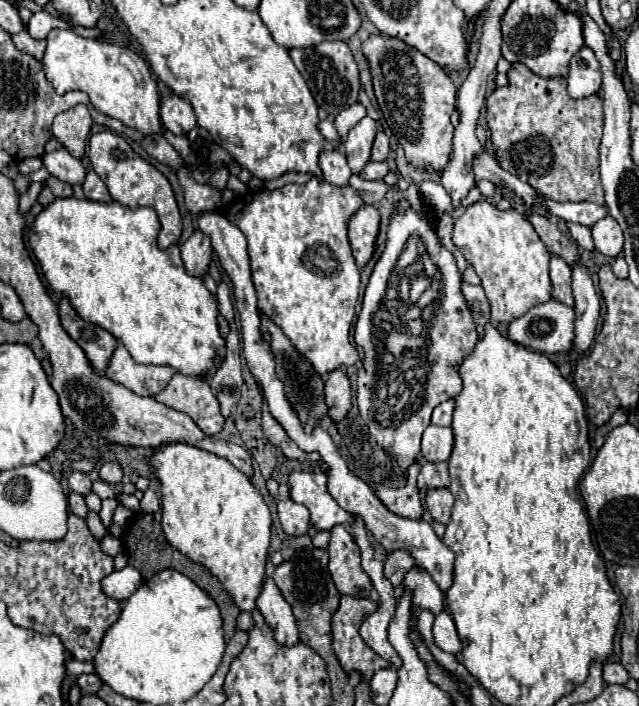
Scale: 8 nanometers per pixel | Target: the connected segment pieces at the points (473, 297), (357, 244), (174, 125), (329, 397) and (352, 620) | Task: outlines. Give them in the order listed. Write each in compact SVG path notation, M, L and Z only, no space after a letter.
M461 282L461 292L469 304L469 310L473 314L473 320L475 320L475 326L477 326L477 332L479 332L479 338L483 338L485 334L485 326L491 322L491 306L489 306L489 300L483 292L481 286L471 286L467 282Z
M363 206L349 224L349 242L353 248L353 256L357 260L357 266L363 268L373 252L375 252L375 242L377 242L377 234L379 234L379 222L381 216L377 212L375 206Z
M169 94L161 100L161 120L163 126L175 136L185 136L195 128L195 114L189 100L177 94Z
M341 370L329 372L325 380L325 404L331 422L341 422L351 410L351 384Z
M341 596L341 604L337 608L337 612L333 614L333 620L331 620L331 634L333 634L333 650L335 650L335 656L341 664L341 668L345 672L351 672L351 670L357 670L361 672L363 680L369 682L373 672L379 670L379 668L389 668L391 664L387 660L383 660L381 656L377 656L359 636L359 622L375 612L377 608L377 602L373 602L371 598L351 598L351 596Z

